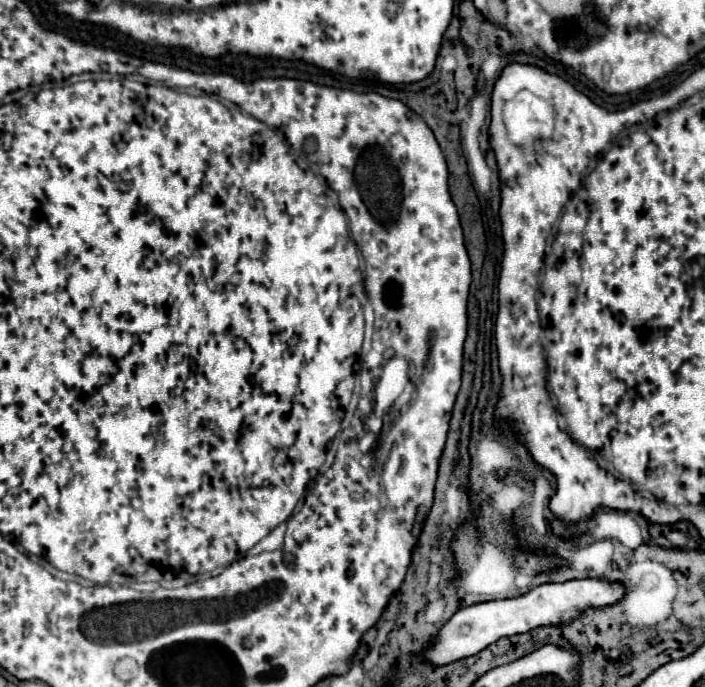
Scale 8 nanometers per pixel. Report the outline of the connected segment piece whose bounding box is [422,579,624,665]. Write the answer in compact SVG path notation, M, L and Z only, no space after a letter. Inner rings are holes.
M572 579L564 583L542 583L528 591L526 595L502 599L502 601L486 601L470 607L458 609L450 621L440 629L434 643L424 651L422 659L432 665L448 665L458 659L476 655L486 649L494 641L518 633L528 633L536 627L544 625L568 625L576 617L580 617L588 609L610 607L624 597L624 585L618 581L606 579Z

